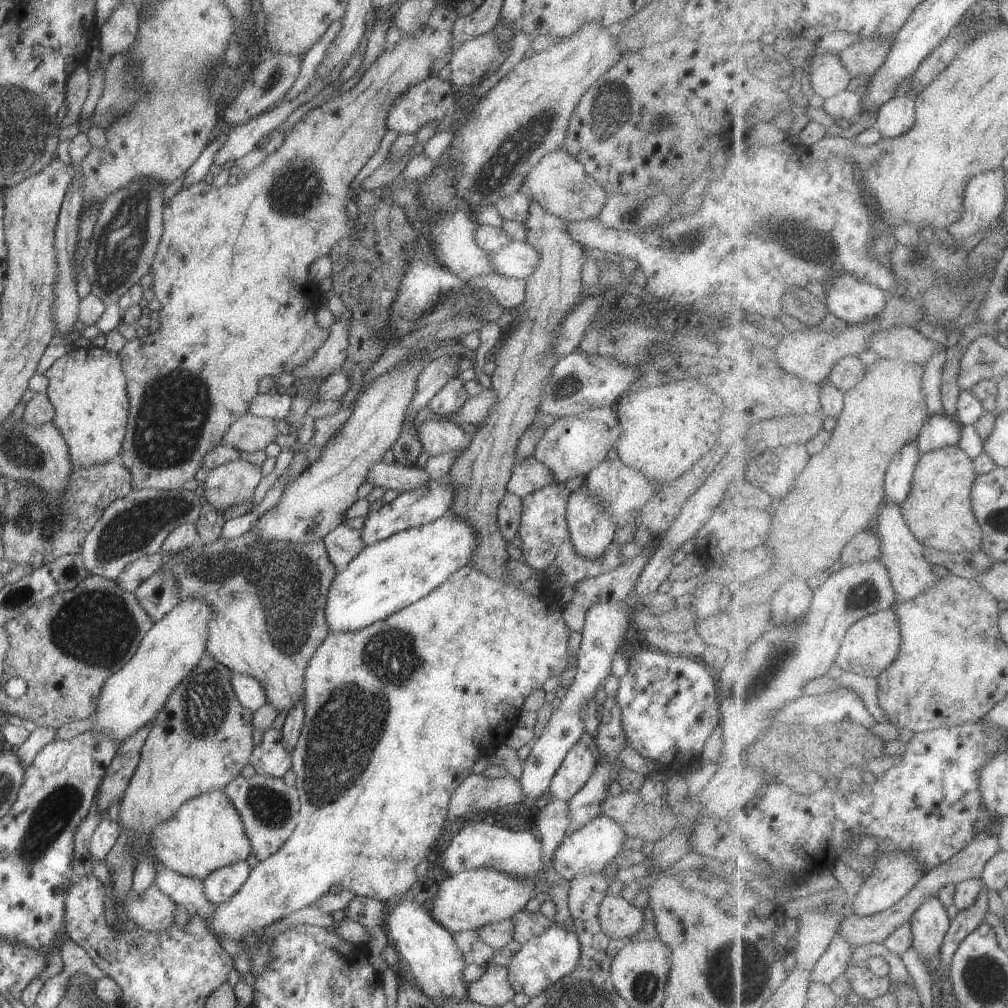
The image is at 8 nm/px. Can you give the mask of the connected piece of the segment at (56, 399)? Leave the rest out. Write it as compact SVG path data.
M74 345L43 374L48 378L46 394L55 412L51 422L62 433L73 466L89 467L116 460L129 417L127 380L119 356L102 347Z

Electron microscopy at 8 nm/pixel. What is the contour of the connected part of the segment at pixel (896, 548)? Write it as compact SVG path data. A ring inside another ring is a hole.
M885 500L881 507L881 512L874 522L874 526L882 543L883 555L881 558L890 569L894 586L898 591L898 605L917 599L941 579L934 572L934 565L925 553L928 546L912 530L904 514L902 504Z

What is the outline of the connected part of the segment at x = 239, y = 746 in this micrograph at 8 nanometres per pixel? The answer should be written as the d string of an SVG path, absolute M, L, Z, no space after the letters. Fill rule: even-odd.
M206 654L192 672L174 688L157 718L152 722L153 727L143 744L138 766L128 788L119 800L119 813L116 818L121 828L127 830L132 850L142 833L149 836L148 848L150 848L150 834L159 824L167 821L186 801L203 793L222 791L249 763L255 746L252 742L253 712L238 702L231 683L232 675L233 673L222 663Z

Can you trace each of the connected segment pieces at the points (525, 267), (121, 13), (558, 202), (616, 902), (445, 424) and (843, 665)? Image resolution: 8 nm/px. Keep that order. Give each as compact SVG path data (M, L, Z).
M512 241L495 253L489 253L489 259L494 272L523 282L535 276L541 263L540 254L527 241Z
M120 1L106 24L97 32L103 55L109 59L117 54L126 53L136 40L139 23L138 6Z
M562 147L546 155L527 176L521 187L532 201L538 201L546 212L568 223L598 218L608 193L590 176L570 153Z
M611 892L599 904L599 923L611 939L635 938L642 928L645 914L620 895Z
M436 416L435 420L423 422L418 428L423 450L428 452L429 456L456 450L458 457L470 446L473 439L458 423L440 416Z
M896 608L867 616L854 624L854 628L850 628L846 635L837 660L838 669L878 679L899 659L902 643L904 636Z

